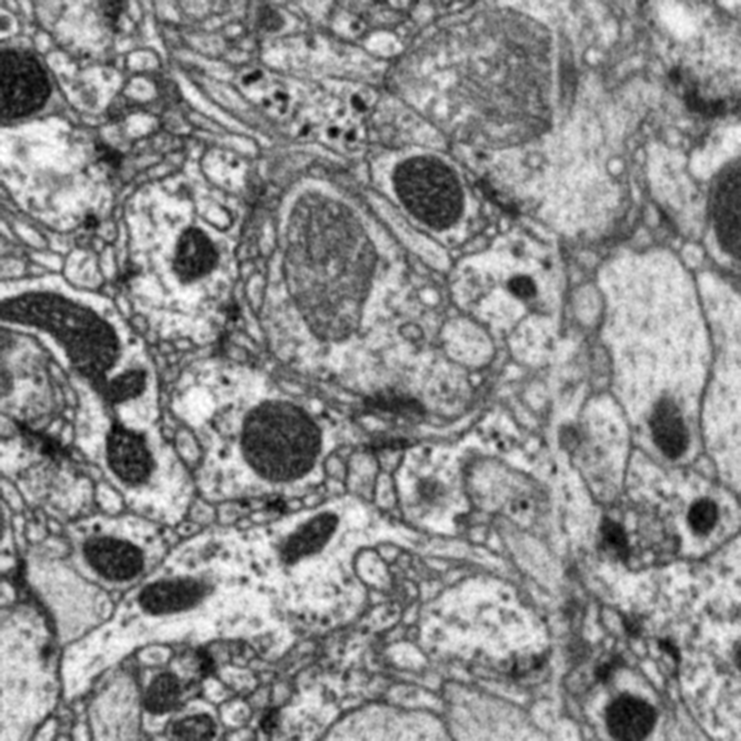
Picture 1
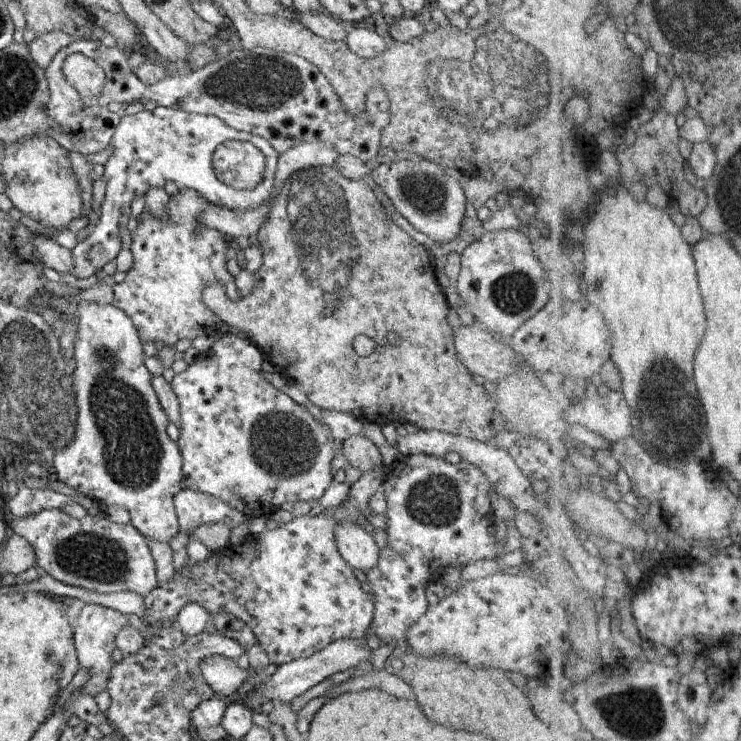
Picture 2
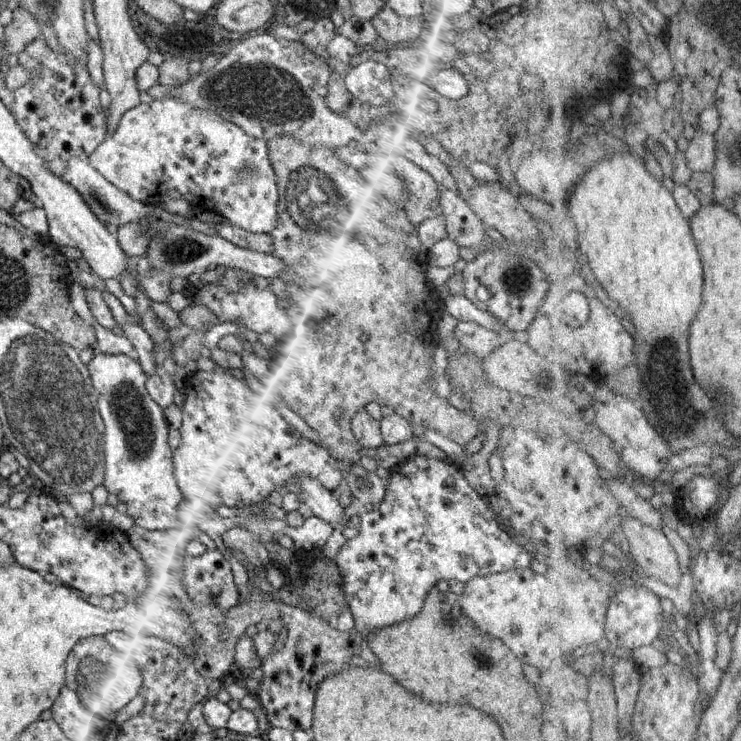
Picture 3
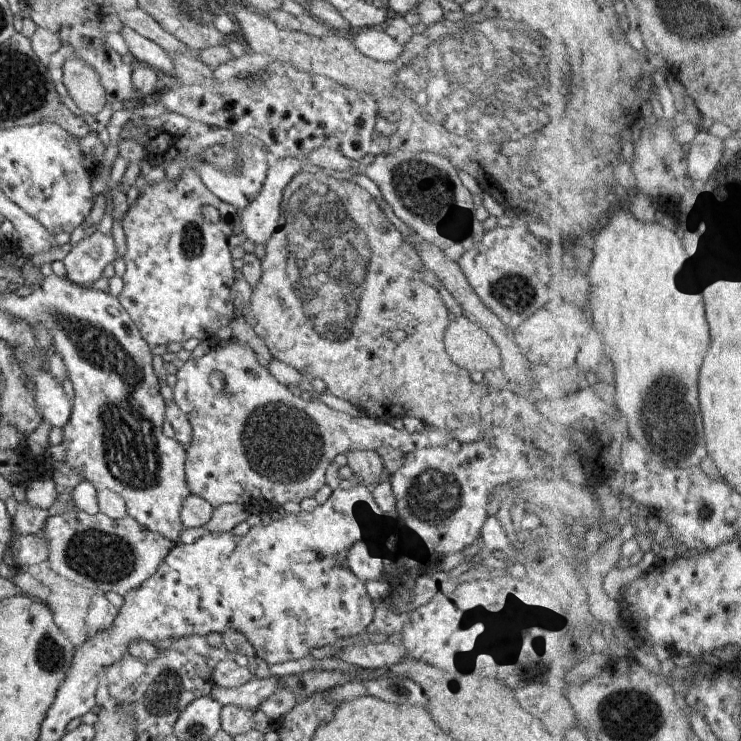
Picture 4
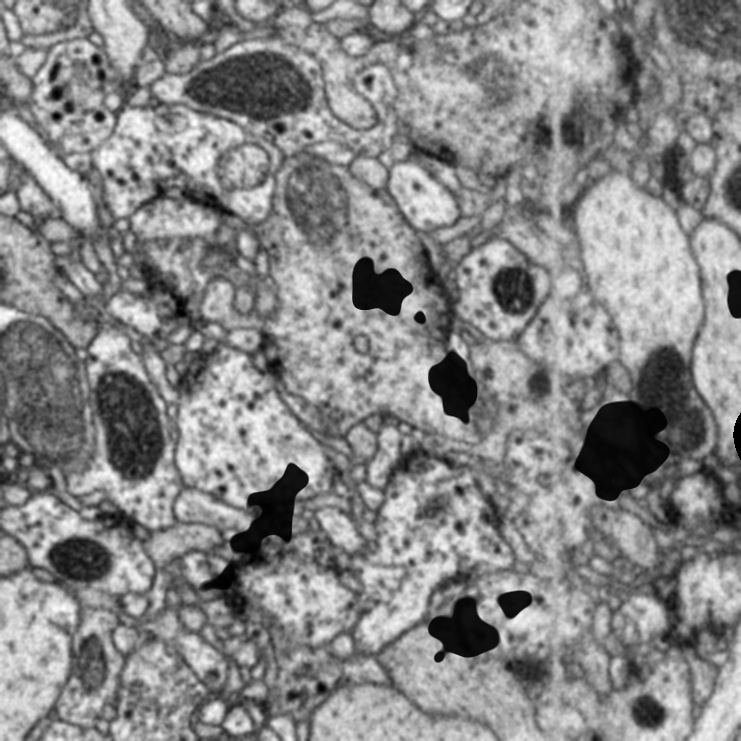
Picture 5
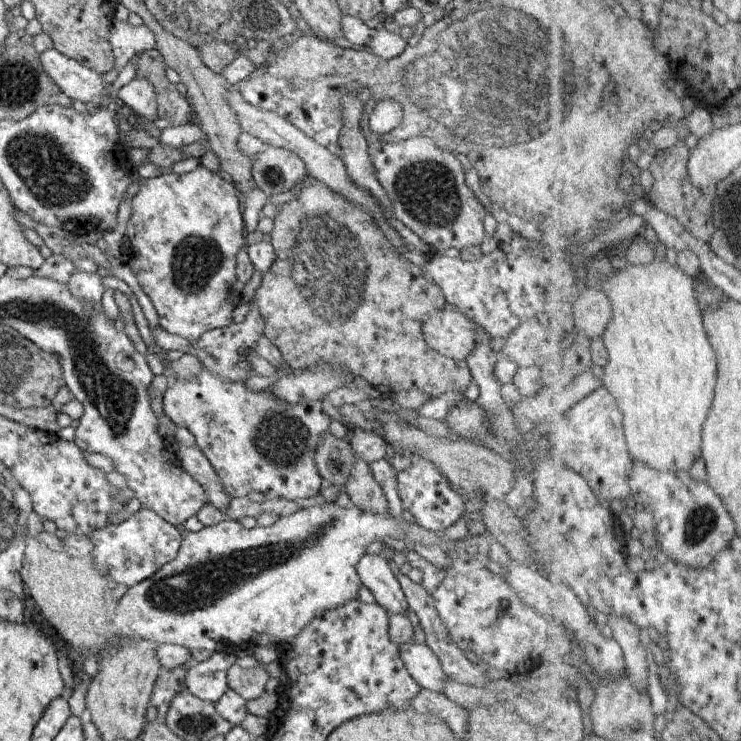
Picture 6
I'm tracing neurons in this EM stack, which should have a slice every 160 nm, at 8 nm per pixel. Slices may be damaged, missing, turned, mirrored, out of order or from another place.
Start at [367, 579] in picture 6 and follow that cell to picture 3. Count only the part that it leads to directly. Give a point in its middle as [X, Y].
[322, 503]

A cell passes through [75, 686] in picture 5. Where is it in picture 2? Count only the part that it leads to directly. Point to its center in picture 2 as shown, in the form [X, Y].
[96, 636]

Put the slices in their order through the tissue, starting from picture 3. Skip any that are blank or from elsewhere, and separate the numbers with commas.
3, 5, 2, 4, 1, 6

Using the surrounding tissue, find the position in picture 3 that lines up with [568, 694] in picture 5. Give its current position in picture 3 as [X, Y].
[570, 690]

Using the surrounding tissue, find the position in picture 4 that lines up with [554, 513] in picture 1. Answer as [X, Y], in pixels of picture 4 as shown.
[554, 513]

